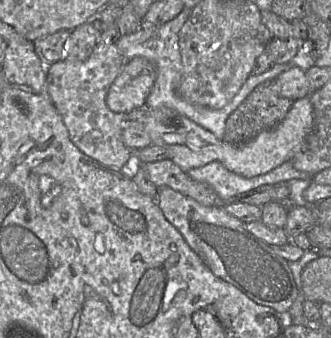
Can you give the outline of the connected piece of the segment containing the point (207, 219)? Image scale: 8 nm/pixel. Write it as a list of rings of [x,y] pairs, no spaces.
[[[170,187],[159,188],[157,204],[210,271],[257,304],[268,306],[277,313],[285,313],[297,298],[301,298],[288,262],[251,234],[244,223],[227,213],[221,205],[201,205]]]

